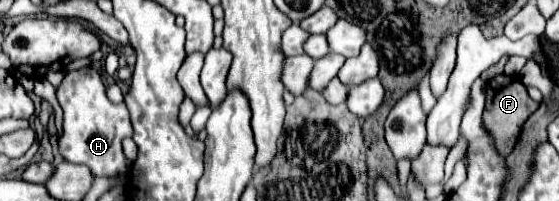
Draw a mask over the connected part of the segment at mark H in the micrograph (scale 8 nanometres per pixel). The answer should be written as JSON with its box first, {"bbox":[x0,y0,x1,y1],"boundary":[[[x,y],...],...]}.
{"bbox":[57,67,133,177],"boundary":[[[93,67],[69,71],[57,87],[57,101],[63,109],[63,135],[59,139],[61,155],[71,163],[87,165],[97,177],[113,177],[129,171],[121,141],[133,133],[125,103],[111,103],[105,95],[101,75]]]}

